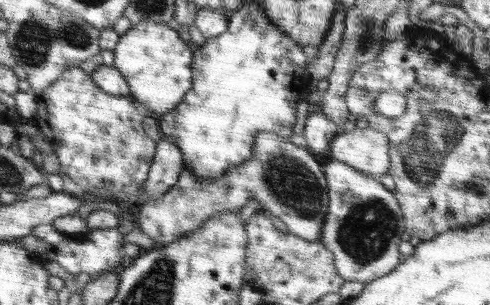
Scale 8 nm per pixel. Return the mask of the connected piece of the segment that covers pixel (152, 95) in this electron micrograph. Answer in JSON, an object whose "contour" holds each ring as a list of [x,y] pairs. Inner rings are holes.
{"contour":[[[143,20],[120,36],[114,48],[114,67],[125,77],[134,100],[148,106],[150,116],[157,119],[173,110],[191,90],[193,83],[194,47],[172,23]]]}

